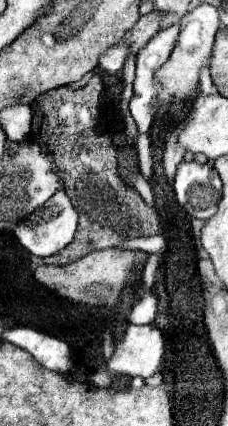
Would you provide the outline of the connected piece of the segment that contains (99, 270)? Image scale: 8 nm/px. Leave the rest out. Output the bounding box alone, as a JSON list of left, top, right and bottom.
[33,249,147,305]

